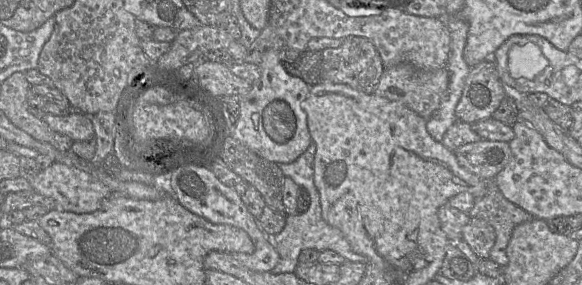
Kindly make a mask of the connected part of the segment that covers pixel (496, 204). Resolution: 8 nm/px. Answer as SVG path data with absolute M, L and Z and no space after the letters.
M495 179L486 181L486 194L475 198L475 203L467 213L470 218L487 221L495 230L496 241L490 252L490 259L506 267L509 259L506 248L514 228L531 221L534 217L524 209L507 200L499 190Z

